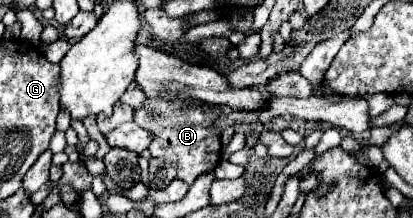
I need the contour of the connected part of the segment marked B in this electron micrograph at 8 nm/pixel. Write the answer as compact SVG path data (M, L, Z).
M146 97L144 105L134 111L134 123L152 133L148 151L152 157L178 165L178 179L192 185L202 173L210 173L222 159L222 131L216 127L222 111L200 111L196 99L162 99Z

